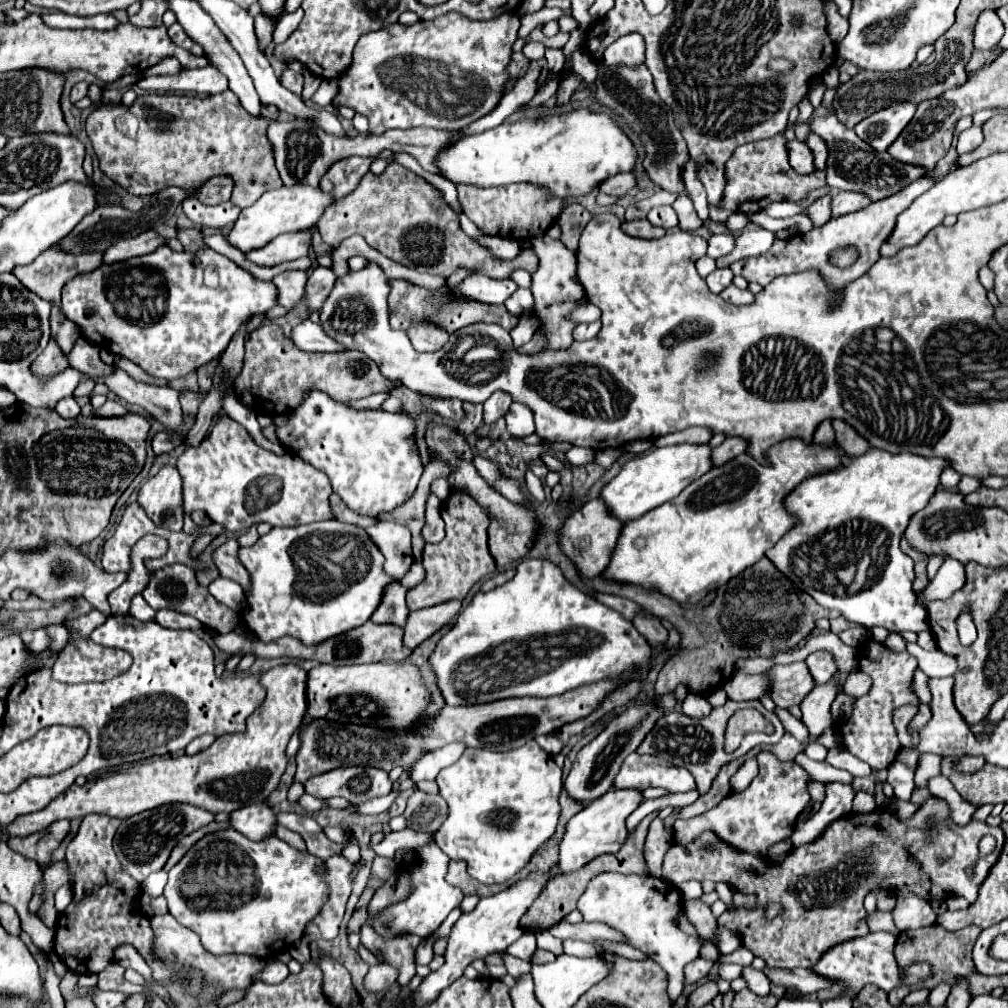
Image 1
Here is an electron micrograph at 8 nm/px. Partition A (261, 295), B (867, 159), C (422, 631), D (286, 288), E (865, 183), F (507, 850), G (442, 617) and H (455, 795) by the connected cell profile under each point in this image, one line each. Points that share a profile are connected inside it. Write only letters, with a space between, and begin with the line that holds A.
A
B E
C G
D
F H

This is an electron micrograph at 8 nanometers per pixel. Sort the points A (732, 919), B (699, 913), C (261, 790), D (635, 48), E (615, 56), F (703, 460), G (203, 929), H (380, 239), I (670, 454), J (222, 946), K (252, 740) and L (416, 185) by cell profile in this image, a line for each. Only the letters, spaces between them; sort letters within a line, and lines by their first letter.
A
B
C K
D E
F I
G J
H L

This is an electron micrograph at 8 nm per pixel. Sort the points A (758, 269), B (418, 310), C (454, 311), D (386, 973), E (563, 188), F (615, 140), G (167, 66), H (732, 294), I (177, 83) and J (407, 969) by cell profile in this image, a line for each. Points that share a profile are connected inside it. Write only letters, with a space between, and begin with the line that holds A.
A
B C
D
E F
G
H
I
J

